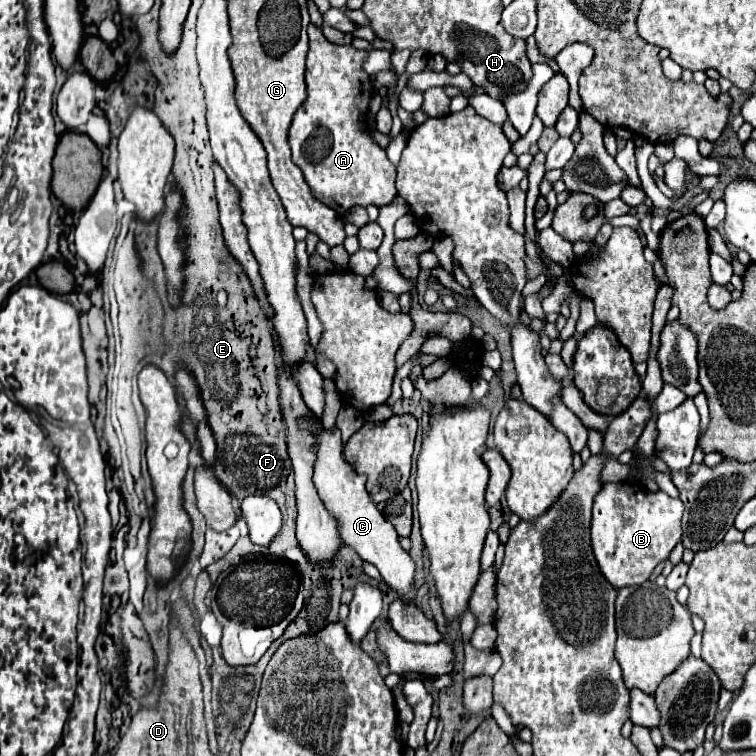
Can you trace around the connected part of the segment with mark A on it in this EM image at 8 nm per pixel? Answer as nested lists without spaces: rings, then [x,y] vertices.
[[[312,24],[308,28],[308,36],[308,96],[302,110],[294,114],[288,132],[292,160],[302,170],[314,196],[336,210],[338,216],[344,216],[352,206],[386,206],[396,196],[396,168],[390,164],[386,150],[380,148],[368,132],[366,112],[372,98],[372,82],[362,70],[366,50],[332,44],[324,38],[322,30]]]

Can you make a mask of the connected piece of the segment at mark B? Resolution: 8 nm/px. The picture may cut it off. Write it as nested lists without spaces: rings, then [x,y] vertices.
[[[618,482],[604,484],[594,498],[590,540],[592,552],[602,576],[616,588],[644,584],[652,570],[668,558],[682,536],[682,512],[680,498],[672,498],[664,492],[646,492],[638,484]]]

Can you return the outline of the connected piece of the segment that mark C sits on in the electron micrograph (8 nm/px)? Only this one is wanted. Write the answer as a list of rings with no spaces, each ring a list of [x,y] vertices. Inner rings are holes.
[[[314,418],[314,426],[318,426],[318,460],[314,466],[314,484],[322,500],[326,502],[326,508],[338,518],[340,522],[340,534],[344,544],[354,548],[362,560],[374,564],[382,580],[392,588],[398,598],[404,604],[412,604],[416,594],[414,594],[414,560],[410,554],[400,546],[398,534],[394,526],[378,512],[376,504],[368,496],[364,484],[366,478],[362,478],[358,472],[352,470],[352,466],[342,458],[342,438],[340,430],[334,428],[332,432],[326,432],[320,424],[320,420]]]

